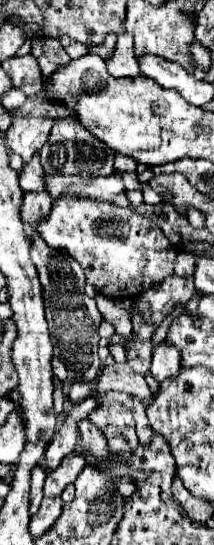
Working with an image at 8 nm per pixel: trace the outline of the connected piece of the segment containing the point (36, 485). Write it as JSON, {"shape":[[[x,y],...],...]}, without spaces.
{"shape":[[[37,465],[31,473],[31,505],[29,505],[29,511],[31,515],[37,513],[39,505],[41,505],[41,499],[43,499],[43,483],[45,483],[45,469],[41,465]]]}

